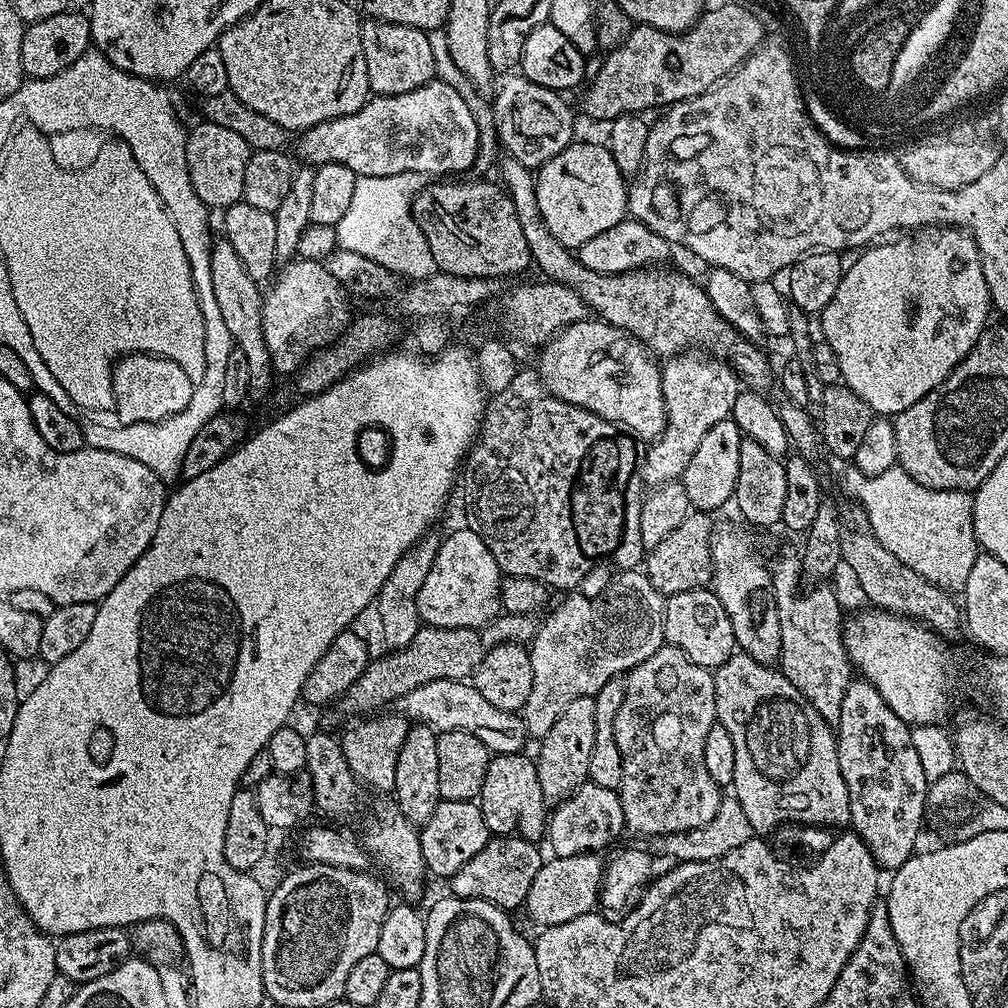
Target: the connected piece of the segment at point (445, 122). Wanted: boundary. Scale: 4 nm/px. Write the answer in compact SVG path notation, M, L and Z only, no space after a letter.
M443 78L432 80L418 90L410 90L410 94L373 95L354 114L304 129L299 140L300 156L304 159L301 161L312 166L341 164L354 170L357 176L421 172L425 178L444 178L447 172L464 172L468 167L471 169L480 155L480 131L476 116L472 113L472 104L464 101L463 94Z

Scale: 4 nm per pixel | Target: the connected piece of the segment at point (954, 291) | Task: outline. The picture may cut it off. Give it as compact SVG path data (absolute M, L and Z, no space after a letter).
M925 226L911 234L901 236L904 237L901 240L894 241L893 244L880 242L867 250L861 251L857 255L861 256L853 264L849 263L845 267L842 282L838 286L834 298L830 298L830 306L826 306L818 316L820 328L824 331L823 339L834 350L834 354L838 354L842 383L850 390L854 390L854 394L858 394L858 398L862 398L862 402L869 404L873 413L884 418L895 417L896 413L914 406L914 402L918 402L918 398L936 391L944 383L944 379L964 361L966 354L970 354L974 342L978 342L978 338L990 324L988 312L990 313L992 299L986 286L986 274L982 270L980 251L972 236L969 236L963 228L951 226Z

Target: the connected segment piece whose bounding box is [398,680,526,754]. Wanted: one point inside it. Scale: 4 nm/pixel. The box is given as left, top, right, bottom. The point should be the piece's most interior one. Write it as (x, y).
(447, 705)

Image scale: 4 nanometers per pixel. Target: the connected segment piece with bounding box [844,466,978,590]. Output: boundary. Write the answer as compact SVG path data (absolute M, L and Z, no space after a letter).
M852 466L844 480L852 487L853 494L857 496L853 497L868 516L878 542L890 550L894 558L945 590L963 589L978 555L972 521L972 496L968 492L927 488L914 482L914 478L898 466L877 476L864 476Z

